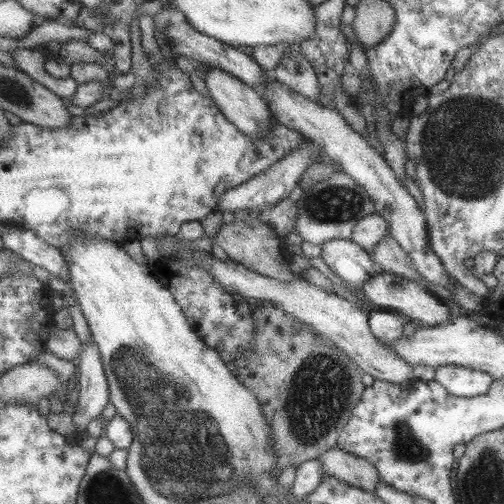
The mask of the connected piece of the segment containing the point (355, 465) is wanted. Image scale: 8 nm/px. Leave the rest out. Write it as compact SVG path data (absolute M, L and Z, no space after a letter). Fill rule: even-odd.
M338 447L328 450L318 459L322 461L324 473L365 492L374 493L381 482L374 464L369 460L348 454Z

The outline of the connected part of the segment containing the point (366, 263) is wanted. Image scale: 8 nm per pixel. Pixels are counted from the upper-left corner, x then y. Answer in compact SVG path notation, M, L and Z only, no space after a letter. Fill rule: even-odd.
M351 239L328 240L322 244L321 257L325 264L354 291L362 288L370 276L380 270L372 258L372 253L364 251Z

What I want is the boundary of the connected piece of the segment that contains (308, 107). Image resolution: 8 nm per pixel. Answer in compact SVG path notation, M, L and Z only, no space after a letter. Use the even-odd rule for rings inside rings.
M271 76L257 88L257 92L267 102L270 112L281 125L295 130L322 147L331 160L341 166L344 173L350 175L366 189L366 192L373 198L374 210L388 223L388 234L408 253L418 274L426 282L443 287L453 285L440 259L430 248L425 213L420 210L416 200L408 193L404 184L396 178L396 173L389 167L386 159L368 144L366 139L354 131L334 107L322 106L319 102L293 91L289 86Z

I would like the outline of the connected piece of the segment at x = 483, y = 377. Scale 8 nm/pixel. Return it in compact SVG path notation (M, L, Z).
M443 364L435 368L433 379L449 393L465 397L483 395L488 392L493 381L487 372L453 364Z

